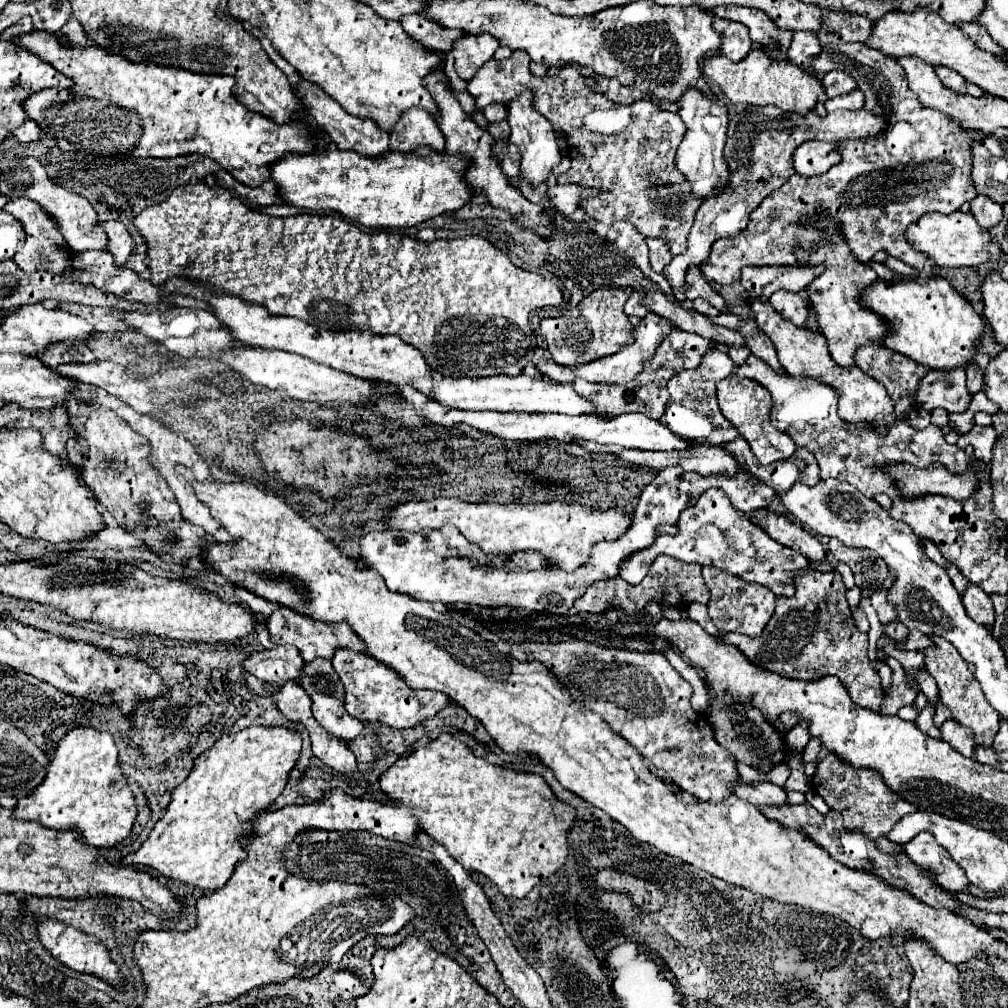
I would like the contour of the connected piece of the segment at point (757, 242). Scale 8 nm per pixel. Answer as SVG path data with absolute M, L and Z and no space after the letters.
M842 43L834 49L822 49L822 53L810 61L810 69L820 75L824 75L826 71L834 71L834 69L846 71L850 77L856 79L858 89L864 93L864 109L886 119L888 127L874 137L866 137L858 141L838 141L836 143L838 153L842 155L838 165L834 165L830 171L818 177L802 177L794 173L778 191L774 191L774 195L768 195L760 203L760 207L752 211L746 231L742 231L736 237L730 237L728 241L718 239L712 245L710 257L706 259L706 263L700 265L708 281L734 283L740 279L740 269L746 265L794 265L798 263L796 253L794 253L796 247L802 251L814 253L822 245L822 239L826 239L826 229L818 227L820 215L826 215L830 221L838 221L840 233L858 261L866 263L874 257L876 251L884 249L892 257L920 271L928 255L918 253L906 241L906 229L924 213L930 213L930 211L954 213L960 209L962 203L972 201L976 197L974 185L970 183L970 143L974 139L982 141L986 135L960 129L958 123L954 123L952 119L946 119L944 115L938 115L938 111L930 111L922 107L916 95L908 89L906 73L902 67L898 67L896 59L886 57L880 51L866 47L864 43Z

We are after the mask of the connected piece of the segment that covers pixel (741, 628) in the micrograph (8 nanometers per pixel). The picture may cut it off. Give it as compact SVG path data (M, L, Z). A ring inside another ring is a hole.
M712 565L702 567L702 575L704 575L704 581L710 589L708 611L710 611L714 625L718 627L718 631L722 635L726 635L730 631L736 631L736 633L742 633L748 637L762 635L766 623L774 615L774 605L776 605L774 593L766 591L766 587L762 587L758 583L746 583L746 581L738 579L736 575L720 571L718 567L712 567Z

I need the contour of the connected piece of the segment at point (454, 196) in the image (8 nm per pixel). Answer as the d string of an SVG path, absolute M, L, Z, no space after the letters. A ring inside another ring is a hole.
M420 147L412 153L386 151L382 159L366 159L354 151L326 149L318 153L288 153L284 159L270 165L270 179L276 183L278 195L284 205L314 209L314 211L334 211L348 221L356 221L368 229L404 229L420 225L442 213L456 211L470 201L472 191L464 185L464 171L468 161L464 157L454 157L448 153L434 153L430 147Z

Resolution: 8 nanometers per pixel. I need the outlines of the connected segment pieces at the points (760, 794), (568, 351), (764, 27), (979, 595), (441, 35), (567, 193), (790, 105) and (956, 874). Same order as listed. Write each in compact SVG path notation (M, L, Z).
M738 781L734 785L734 793L760 807L760 805L788 805L788 799L786 799L786 791L774 783L768 783L768 781L762 781L762 783L752 783L752 785L746 785L742 781Z
M602 287L586 295L568 315L556 319L542 319L540 331L548 343L548 351L552 353L554 361L566 367L578 367L600 357L612 355L614 351L622 349L622 345L630 343L634 327L630 325L628 315L624 313L626 301L628 295L624 289Z
M710 9L710 13L714 17L744 23L750 31L752 41L756 41L756 43L776 41L778 45L782 45L782 49L788 49L788 45L790 45L790 31L782 31L782 29L774 27L774 23L770 23L766 13L762 13L762 11L754 11L754 9Z
M974 583L966 585L966 591L962 593L962 603L966 607L966 613L976 623L980 623L980 625L992 625L994 623L992 601L980 587L974 587Z
M422 11L404 15L400 19L400 25L412 39L420 41L426 49L434 49L434 51L442 51L442 53L450 53L454 41L466 35L462 29L446 29L440 23L426 19L426 15Z
M556 185L556 187L548 187L548 197L554 205L554 209L548 207L548 211L552 213L562 213L562 215L572 215L582 199L596 196L599 193L597 189L580 187L580 185Z
M750 51L746 59L742 59L742 63L732 63L724 55L706 59L704 75L712 79L722 89L724 97L732 103L776 105L782 111L794 113L810 113L816 107L820 95L824 93L824 87L818 77L790 61L774 61L762 55L762 51Z
M920 833L904 843L904 851L910 861L926 869L940 887L946 887L948 891L966 891L966 875L962 875L962 869L946 855L946 849L942 849L930 833Z

